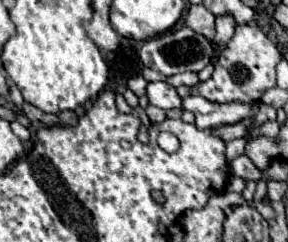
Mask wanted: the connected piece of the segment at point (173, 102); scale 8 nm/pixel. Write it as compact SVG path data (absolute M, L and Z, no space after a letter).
M164 81L148 83L146 93L148 93L150 103L160 109L180 109L182 107L182 99L178 97L176 89L170 83L164 83Z

